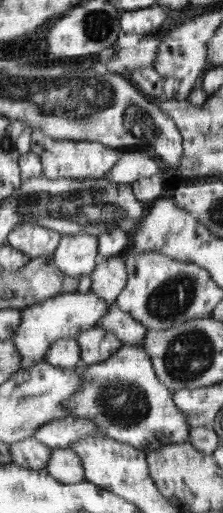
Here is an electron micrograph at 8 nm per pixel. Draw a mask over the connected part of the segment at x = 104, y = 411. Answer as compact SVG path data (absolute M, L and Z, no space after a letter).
M61 338L50 345L44 360L55 367L74 370L82 378L82 384L84 384L82 389L66 401L70 417L93 419L98 426L102 426L102 430L106 430L107 437L132 447L138 447L147 454L166 444L189 441L189 435L192 433L189 419L173 401L173 392L157 377L155 361L142 346L124 343L122 348L114 353L114 356L93 365L86 365L82 364L81 347L77 339Z

